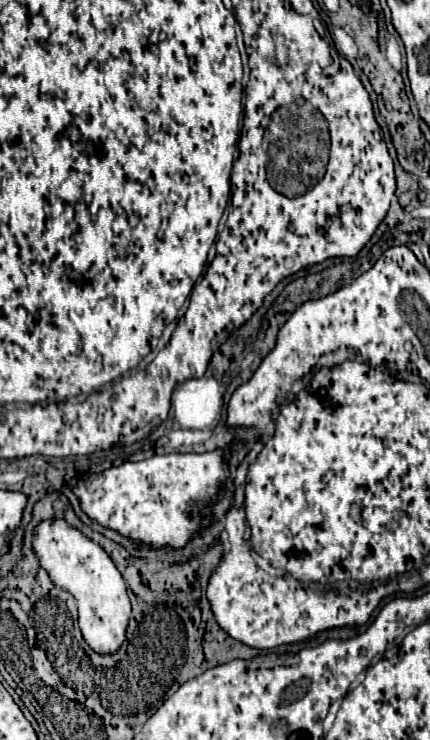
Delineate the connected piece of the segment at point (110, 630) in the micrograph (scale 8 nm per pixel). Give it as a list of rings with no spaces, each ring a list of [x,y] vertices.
[[[62,518],[44,520],[36,528],[34,550],[40,558],[40,566],[48,570],[52,582],[58,588],[64,588],[74,594],[78,604],[78,626],[88,646],[104,656],[116,654],[126,640],[126,628],[130,620],[130,598],[128,588],[110,556],[98,544],[68,526]]]

